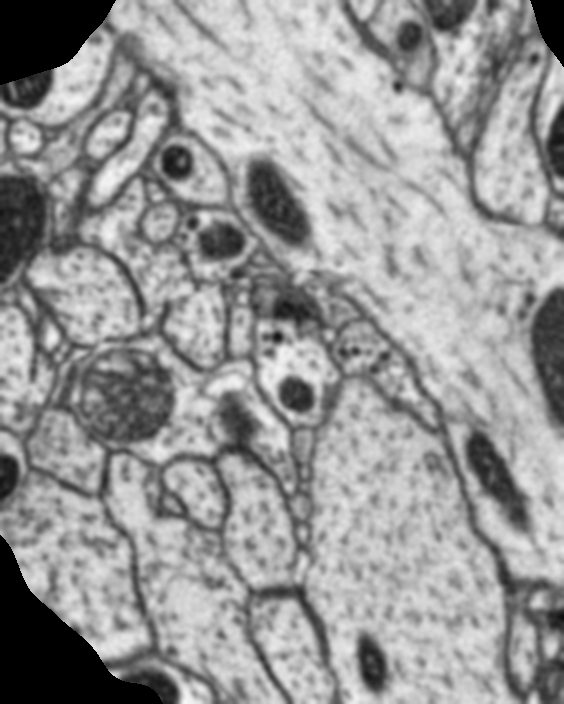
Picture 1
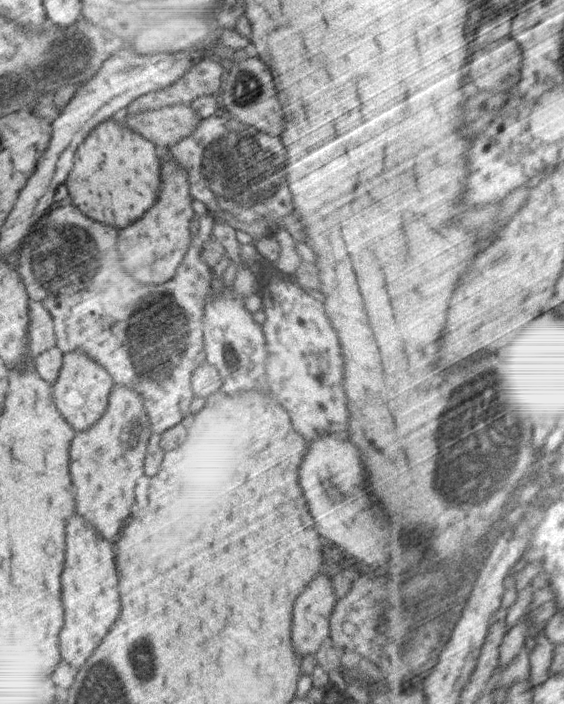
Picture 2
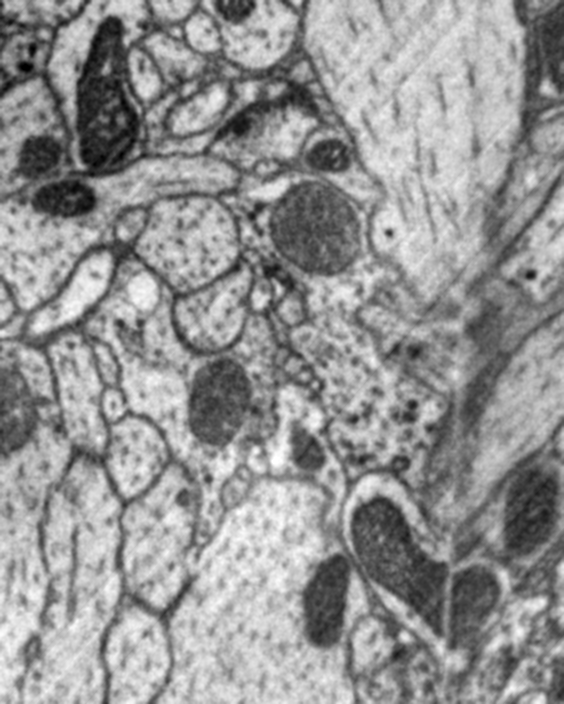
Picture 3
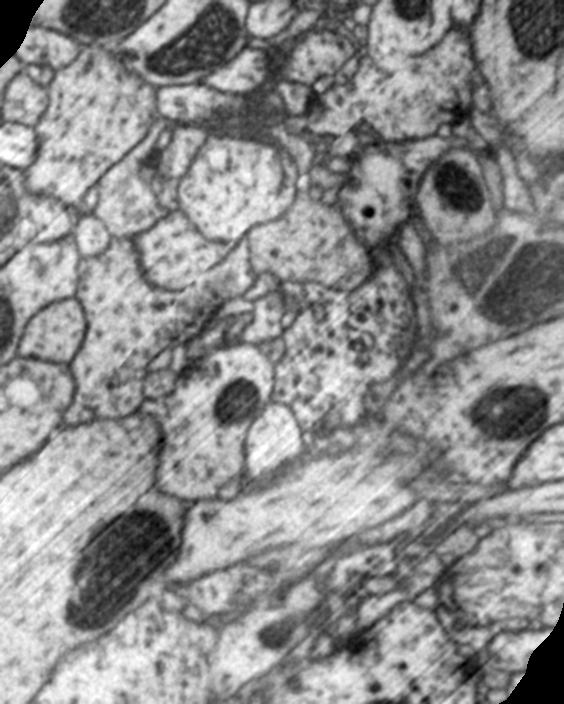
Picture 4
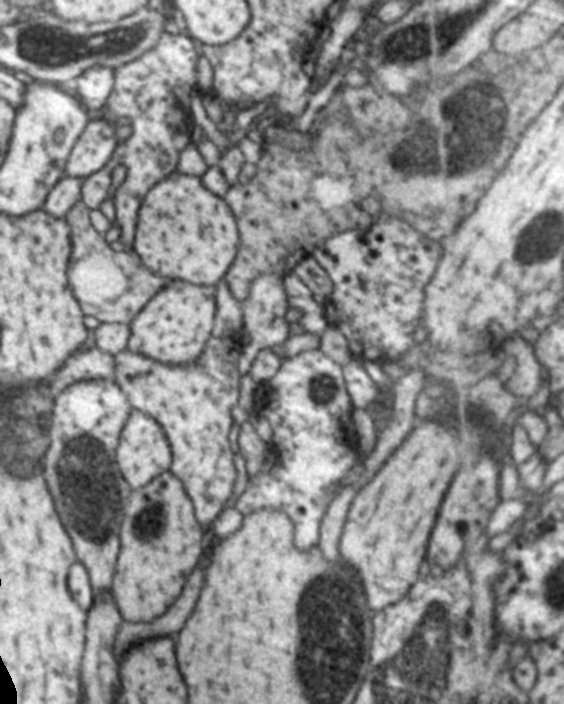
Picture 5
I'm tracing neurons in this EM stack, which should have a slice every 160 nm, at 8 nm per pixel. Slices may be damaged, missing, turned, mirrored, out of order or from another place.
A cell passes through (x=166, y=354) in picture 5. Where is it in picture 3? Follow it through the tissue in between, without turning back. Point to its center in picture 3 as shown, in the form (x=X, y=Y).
(x=210, y=320)

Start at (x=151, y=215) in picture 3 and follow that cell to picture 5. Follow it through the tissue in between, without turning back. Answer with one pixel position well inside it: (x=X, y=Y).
(x=184, y=232)

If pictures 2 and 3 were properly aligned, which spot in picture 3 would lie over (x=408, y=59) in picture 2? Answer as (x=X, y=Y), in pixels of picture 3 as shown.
(x=482, y=126)

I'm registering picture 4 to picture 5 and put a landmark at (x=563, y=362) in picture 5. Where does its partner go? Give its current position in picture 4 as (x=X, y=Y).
(x=445, y=524)

